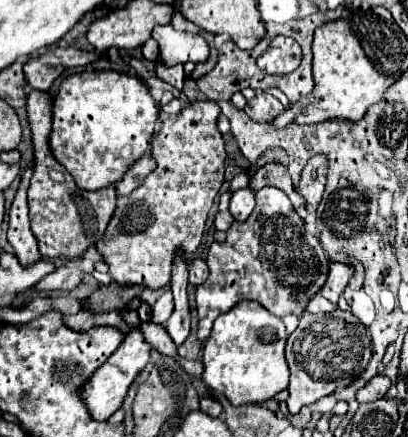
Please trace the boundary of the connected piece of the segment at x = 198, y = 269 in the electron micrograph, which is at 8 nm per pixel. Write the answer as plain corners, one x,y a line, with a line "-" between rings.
196,258
196,260
190,262
188,272
190,272
188,282
194,284
194,286
200,286
206,280
206,276
208,276
208,266
206,266
206,262
202,258

